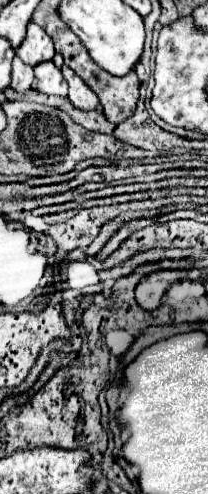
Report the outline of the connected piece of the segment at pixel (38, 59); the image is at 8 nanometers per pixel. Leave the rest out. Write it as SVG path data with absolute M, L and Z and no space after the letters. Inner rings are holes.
M30 23L28 35L26 35L24 43L18 47L16 55L30 67L36 67L38 63L44 63L44 61L52 61L52 57L54 57L52 39L48 37L48 33L42 27Z

